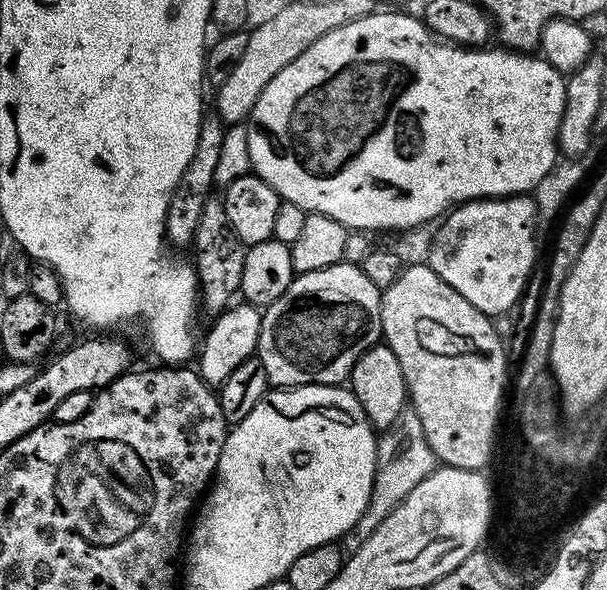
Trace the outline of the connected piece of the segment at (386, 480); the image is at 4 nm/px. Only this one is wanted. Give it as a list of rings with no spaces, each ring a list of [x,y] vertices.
[[[408,402],[402,406],[394,425],[382,431],[376,439],[376,466],[369,504],[357,523],[349,528],[348,532],[343,533],[338,541],[337,545],[343,558],[351,558],[361,545],[369,540],[381,521],[385,520],[385,516],[436,468],[437,459],[424,438],[416,409]]]

